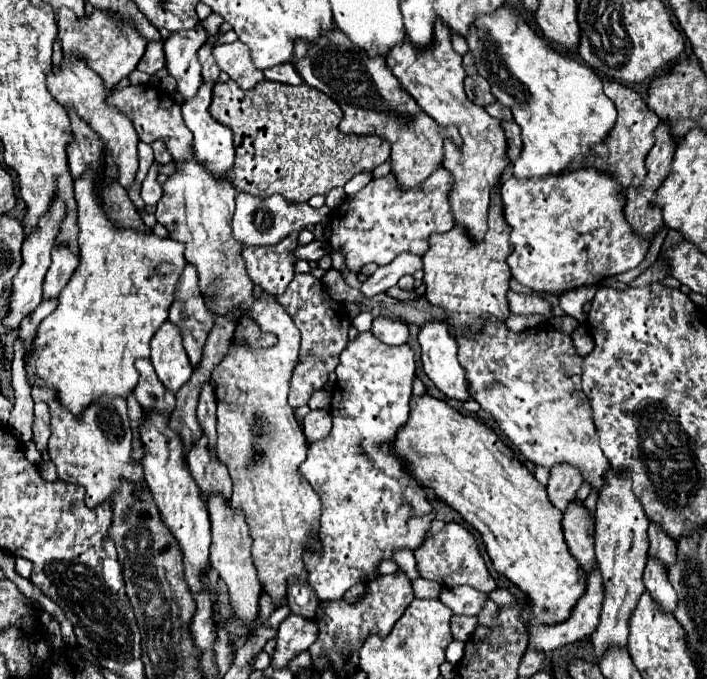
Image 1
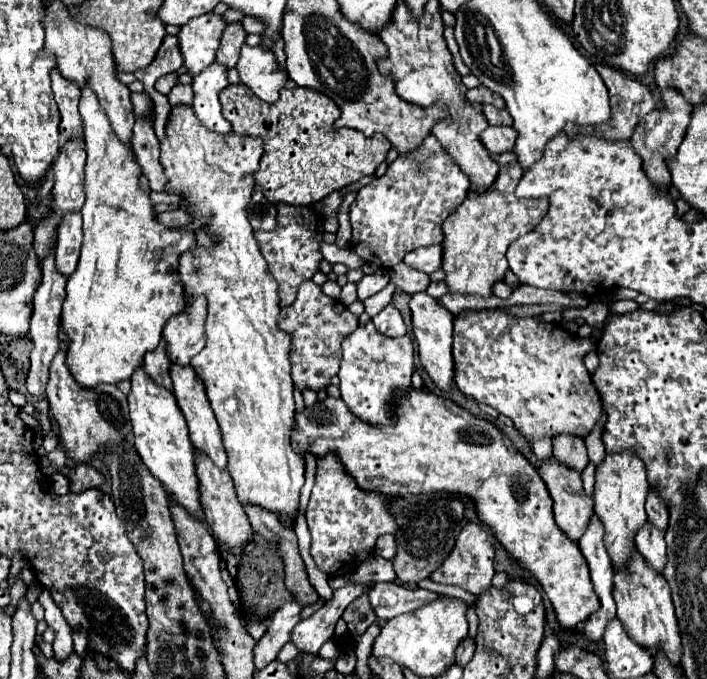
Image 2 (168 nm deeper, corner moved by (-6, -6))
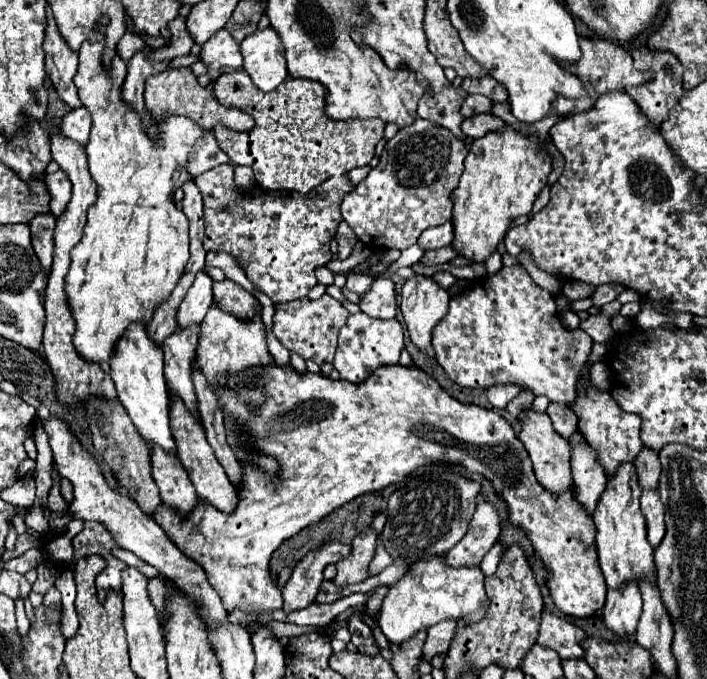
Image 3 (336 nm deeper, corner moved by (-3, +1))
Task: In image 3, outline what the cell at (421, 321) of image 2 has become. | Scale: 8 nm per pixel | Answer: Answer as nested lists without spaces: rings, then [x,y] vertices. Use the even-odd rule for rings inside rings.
[[[417,275],[407,279],[401,295],[401,313],[405,317],[411,341],[429,353],[433,329],[445,317],[449,305],[449,293],[441,289],[431,277]]]

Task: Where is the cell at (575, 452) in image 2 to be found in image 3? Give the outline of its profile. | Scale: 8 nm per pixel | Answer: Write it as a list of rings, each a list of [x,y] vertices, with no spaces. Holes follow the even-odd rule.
[[[549,405],[547,415],[553,421],[553,429],[563,437],[569,439],[577,431],[577,415],[567,405]]]

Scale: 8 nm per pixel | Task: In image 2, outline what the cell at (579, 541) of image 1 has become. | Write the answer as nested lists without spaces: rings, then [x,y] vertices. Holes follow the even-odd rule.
[[[550,456],[538,464],[538,474],[554,502],[552,510],[556,524],[568,538],[578,542],[594,514],[594,502],[582,488],[580,472],[572,472],[572,468],[564,468],[564,464],[556,464],[556,458]]]

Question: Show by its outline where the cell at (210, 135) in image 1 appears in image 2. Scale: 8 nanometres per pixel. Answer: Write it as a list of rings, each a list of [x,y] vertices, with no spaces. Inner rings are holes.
[[[212,62],[212,66],[204,68],[200,76],[194,78],[192,88],[194,88],[194,110],[198,120],[220,134],[232,132],[230,122],[222,116],[220,100],[218,94],[228,86],[228,70],[224,70],[222,64]]]

